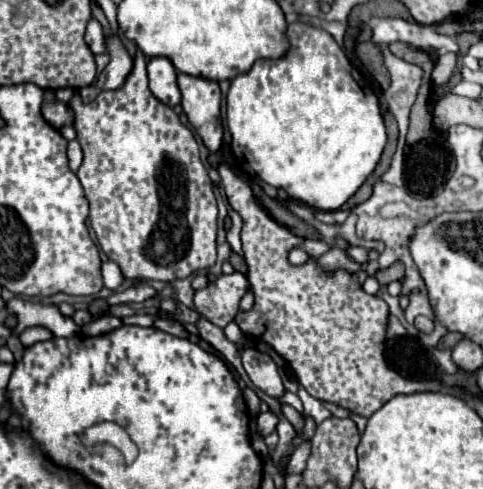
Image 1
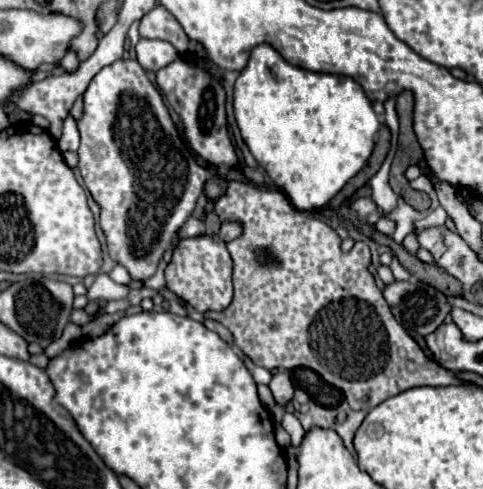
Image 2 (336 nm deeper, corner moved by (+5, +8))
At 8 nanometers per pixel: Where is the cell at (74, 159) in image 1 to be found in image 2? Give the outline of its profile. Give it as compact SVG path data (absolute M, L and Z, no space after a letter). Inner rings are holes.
M71 114L63 122L63 132L57 140L57 146L61 152L67 152L67 150L75 152L79 148L79 132L77 132L77 126L75 126L75 120Z

